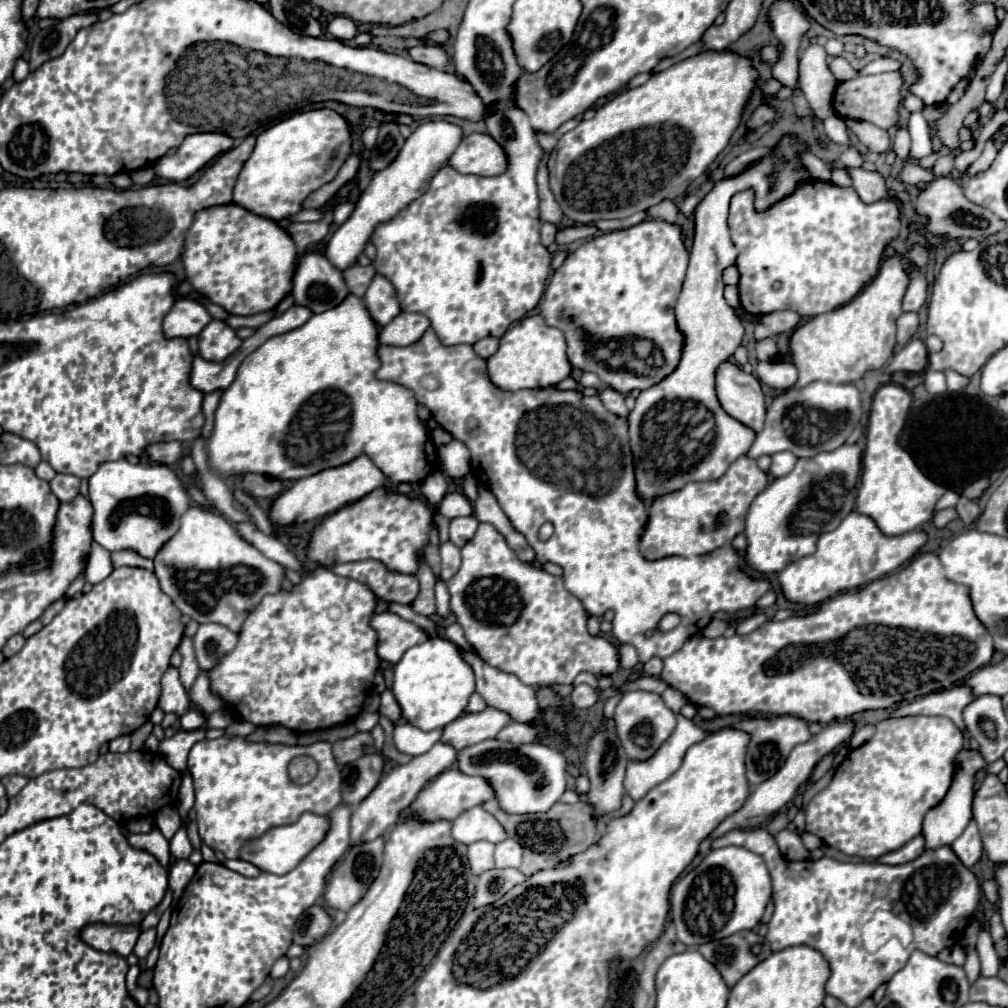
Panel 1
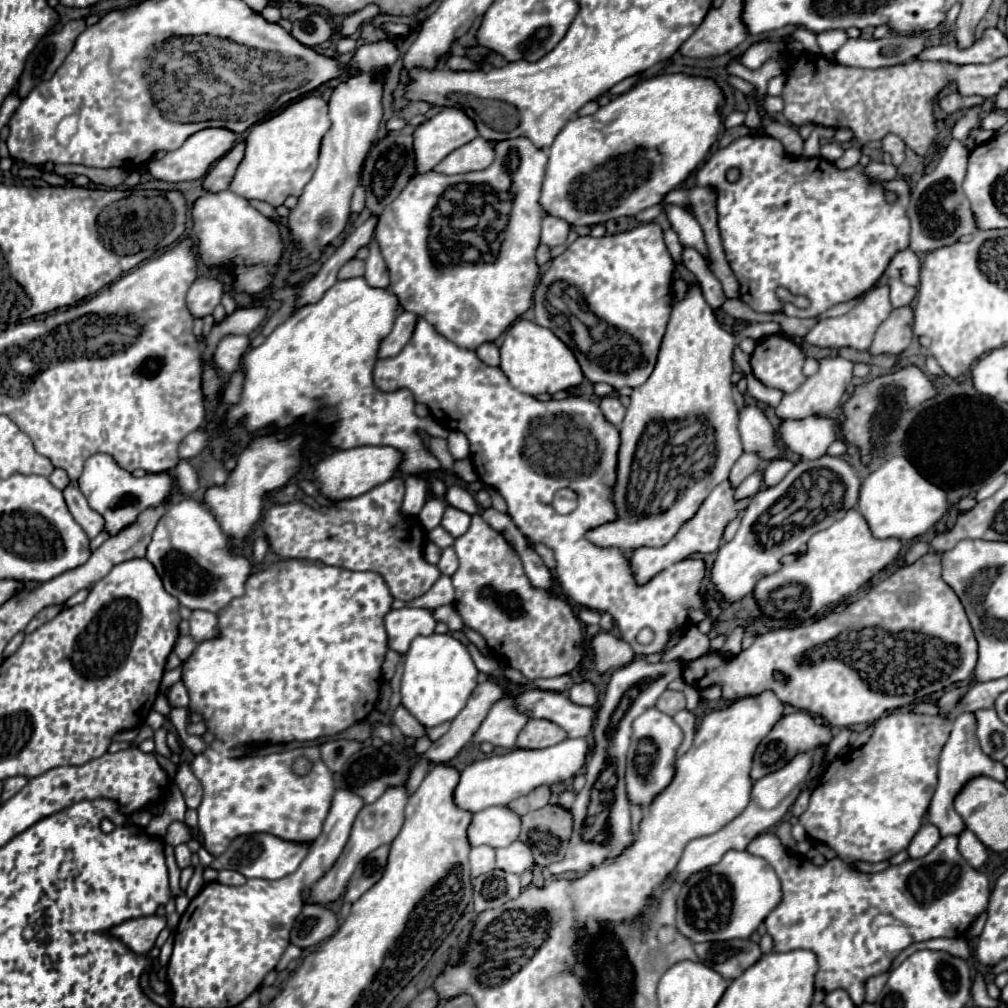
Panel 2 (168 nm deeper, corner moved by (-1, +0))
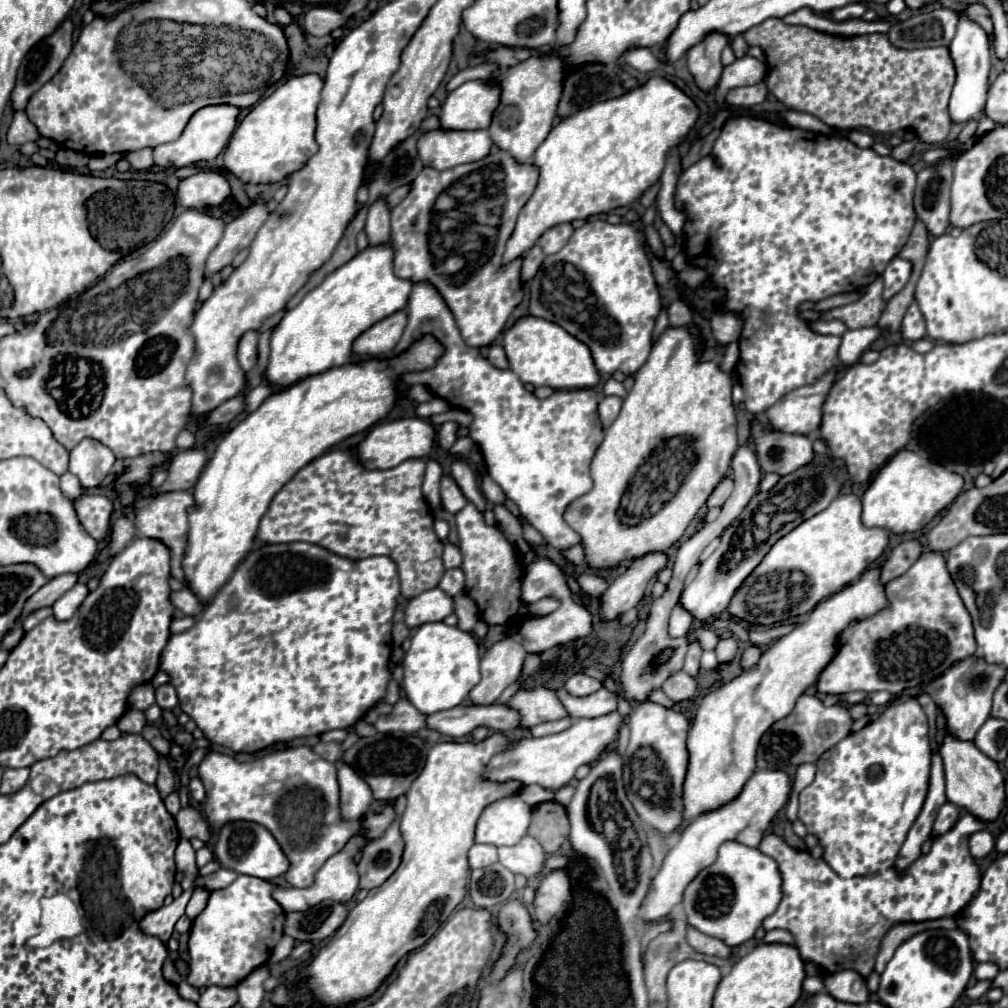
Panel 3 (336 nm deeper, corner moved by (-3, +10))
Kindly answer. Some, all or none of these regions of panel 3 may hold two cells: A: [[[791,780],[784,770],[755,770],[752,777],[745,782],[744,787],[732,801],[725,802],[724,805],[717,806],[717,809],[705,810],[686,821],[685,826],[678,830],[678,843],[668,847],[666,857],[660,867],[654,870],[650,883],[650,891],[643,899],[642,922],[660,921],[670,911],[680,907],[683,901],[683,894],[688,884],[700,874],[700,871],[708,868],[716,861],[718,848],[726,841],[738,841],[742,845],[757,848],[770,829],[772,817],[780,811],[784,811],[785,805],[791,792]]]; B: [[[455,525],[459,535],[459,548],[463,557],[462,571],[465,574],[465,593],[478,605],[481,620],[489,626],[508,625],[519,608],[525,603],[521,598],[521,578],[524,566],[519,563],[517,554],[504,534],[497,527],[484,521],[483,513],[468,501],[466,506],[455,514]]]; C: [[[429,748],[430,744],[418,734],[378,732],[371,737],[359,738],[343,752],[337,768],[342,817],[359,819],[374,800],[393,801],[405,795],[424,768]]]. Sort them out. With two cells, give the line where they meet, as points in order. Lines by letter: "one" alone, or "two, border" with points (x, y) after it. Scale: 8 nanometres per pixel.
A: one
B: one
C: two, border (342, 761), (347, 762), (368, 785), (375, 799)

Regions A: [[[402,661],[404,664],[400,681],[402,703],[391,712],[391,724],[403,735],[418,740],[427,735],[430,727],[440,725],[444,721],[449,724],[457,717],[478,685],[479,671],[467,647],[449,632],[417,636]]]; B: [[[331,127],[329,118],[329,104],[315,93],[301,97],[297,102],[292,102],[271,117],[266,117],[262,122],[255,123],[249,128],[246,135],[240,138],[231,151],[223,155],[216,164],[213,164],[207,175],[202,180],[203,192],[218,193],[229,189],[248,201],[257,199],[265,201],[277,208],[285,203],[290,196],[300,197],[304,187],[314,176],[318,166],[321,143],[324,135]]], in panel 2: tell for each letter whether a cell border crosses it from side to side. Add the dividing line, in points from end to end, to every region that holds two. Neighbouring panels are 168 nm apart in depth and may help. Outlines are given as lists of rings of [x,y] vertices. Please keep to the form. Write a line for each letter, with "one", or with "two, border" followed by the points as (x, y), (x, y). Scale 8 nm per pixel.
A: two, border (400, 704), (413, 717), (426, 730)
B: two, border (243, 137), (245, 141), (244, 154), (237, 165), (229, 188)

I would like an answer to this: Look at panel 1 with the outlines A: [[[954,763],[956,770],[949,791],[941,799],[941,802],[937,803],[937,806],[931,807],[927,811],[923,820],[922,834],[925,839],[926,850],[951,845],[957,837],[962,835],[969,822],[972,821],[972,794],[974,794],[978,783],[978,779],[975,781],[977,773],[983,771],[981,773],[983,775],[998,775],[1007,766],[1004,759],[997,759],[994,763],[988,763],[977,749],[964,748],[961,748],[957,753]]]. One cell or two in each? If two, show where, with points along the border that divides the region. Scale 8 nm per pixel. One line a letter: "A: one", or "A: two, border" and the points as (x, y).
A: one

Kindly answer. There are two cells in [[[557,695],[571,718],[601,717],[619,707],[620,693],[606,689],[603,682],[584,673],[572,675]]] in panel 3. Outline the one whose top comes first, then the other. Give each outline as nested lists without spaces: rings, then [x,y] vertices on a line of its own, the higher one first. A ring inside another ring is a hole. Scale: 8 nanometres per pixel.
[[[575,673],[566,681],[563,689],[574,697],[585,697],[591,693],[596,693],[602,687],[603,682],[601,683],[601,681],[584,673]]]
[[[604,686],[596,693],[585,697],[574,697],[563,688],[557,690],[557,695],[571,718],[601,717],[601,715],[616,711],[619,707],[620,693],[612,692]]]

